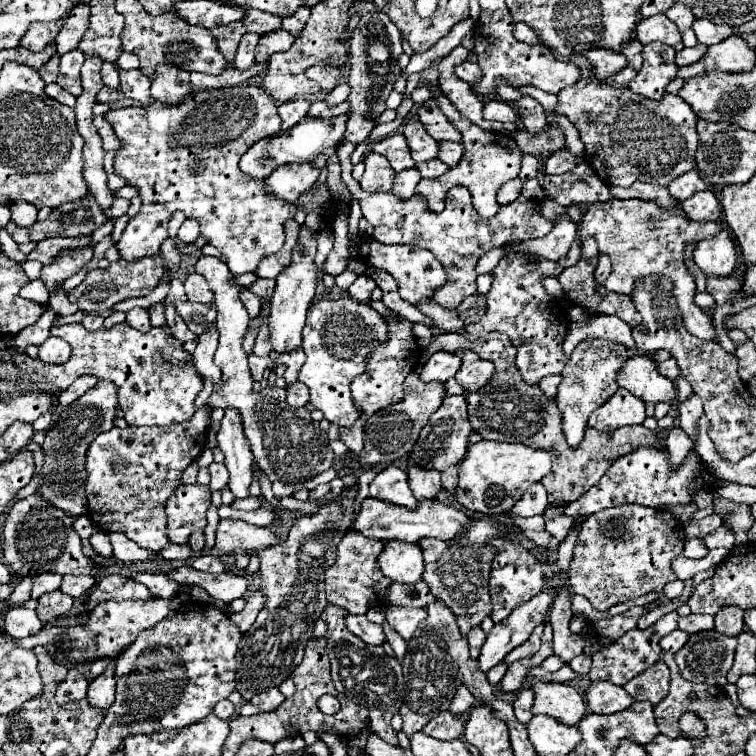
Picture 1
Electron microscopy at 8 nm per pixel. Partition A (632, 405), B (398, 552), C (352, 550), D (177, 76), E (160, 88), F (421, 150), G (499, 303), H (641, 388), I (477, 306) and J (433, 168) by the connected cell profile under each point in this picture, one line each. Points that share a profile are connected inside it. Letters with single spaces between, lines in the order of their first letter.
A
B
C
D E
F
G
H
I
J

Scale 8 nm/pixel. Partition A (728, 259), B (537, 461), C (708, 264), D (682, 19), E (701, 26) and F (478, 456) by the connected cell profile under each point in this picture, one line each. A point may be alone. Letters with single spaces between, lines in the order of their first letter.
A C
B F
D
E

